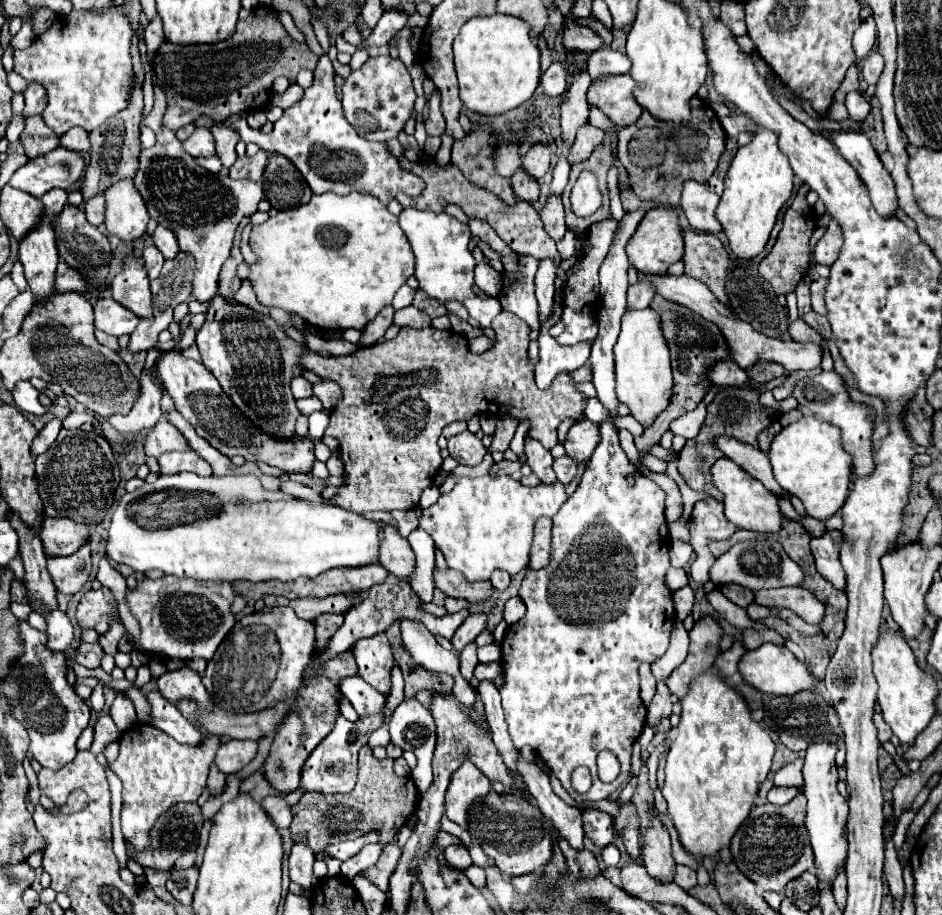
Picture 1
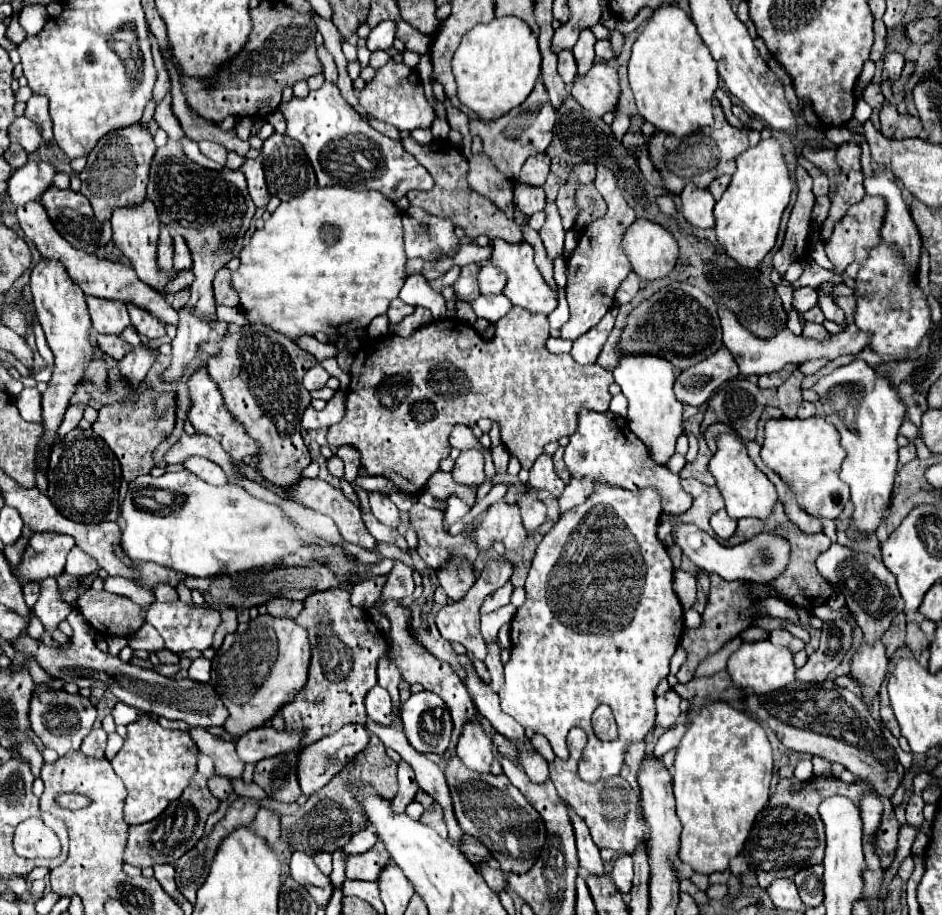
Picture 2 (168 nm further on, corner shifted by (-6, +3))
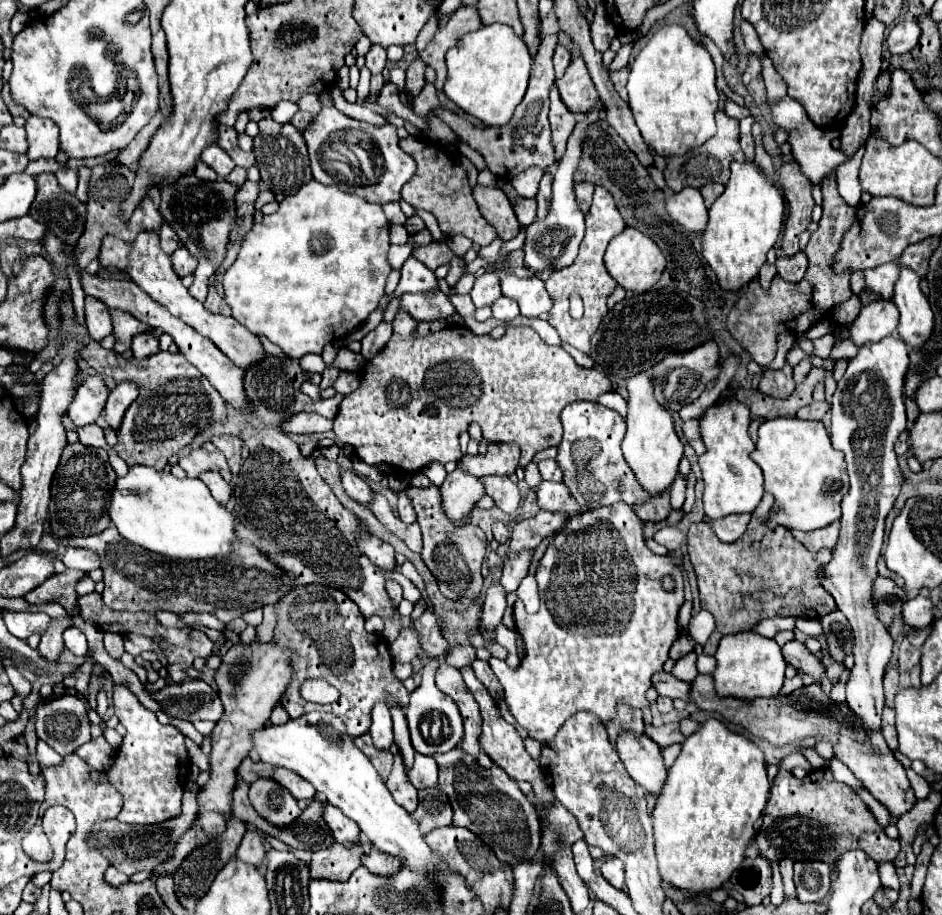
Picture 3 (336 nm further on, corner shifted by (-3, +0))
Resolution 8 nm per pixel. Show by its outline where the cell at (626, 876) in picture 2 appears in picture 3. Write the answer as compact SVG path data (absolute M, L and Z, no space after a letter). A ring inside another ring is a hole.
M607 858L601 864L601 874L611 886L615 886L619 890L623 888L623 884L625 884L625 866L621 864L619 858Z

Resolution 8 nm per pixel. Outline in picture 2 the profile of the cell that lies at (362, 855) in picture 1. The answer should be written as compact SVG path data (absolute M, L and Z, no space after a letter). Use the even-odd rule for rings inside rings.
M370 827L360 829L358 833L352 835L352 839L344 845L344 853L366 853L368 849L372 849L372 845L378 841L376 833L372 833Z

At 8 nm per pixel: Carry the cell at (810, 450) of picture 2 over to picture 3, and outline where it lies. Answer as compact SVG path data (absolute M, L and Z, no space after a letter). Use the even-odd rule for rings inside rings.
M773 418L759 426L759 440L751 458L761 466L765 492L775 496L771 522L785 528L811 532L841 518L841 500L849 490L847 466L829 442L821 422L799 418Z

